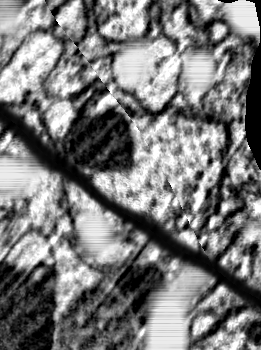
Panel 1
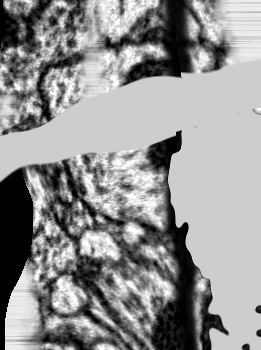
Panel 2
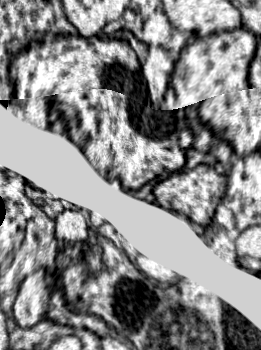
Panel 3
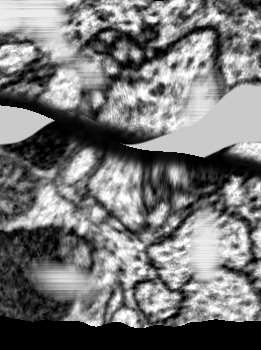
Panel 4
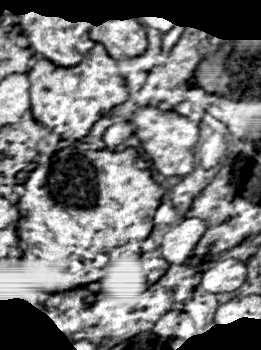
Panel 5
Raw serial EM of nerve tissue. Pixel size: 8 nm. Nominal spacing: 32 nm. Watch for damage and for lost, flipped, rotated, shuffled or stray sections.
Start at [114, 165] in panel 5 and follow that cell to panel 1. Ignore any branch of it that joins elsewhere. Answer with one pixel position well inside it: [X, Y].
[135, 154]

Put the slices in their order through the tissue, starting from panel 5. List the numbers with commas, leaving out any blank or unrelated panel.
5, 4, 2, 1, 3

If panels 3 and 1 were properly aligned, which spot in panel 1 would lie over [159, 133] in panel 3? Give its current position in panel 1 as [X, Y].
[90, 161]

